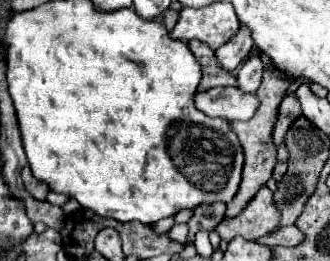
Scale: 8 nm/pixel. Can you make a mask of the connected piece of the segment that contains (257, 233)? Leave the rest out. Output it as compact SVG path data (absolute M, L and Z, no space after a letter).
M264 186L254 196L254 202L250 202L250 206L246 206L246 210L238 214L238 218L222 220L216 226L216 232L226 242L230 242L234 236L242 236L254 242L262 236L272 234L278 226L280 226L280 212L274 204L270 188Z

